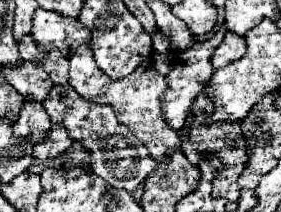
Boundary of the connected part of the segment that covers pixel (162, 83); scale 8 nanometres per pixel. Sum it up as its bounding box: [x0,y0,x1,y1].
[70,41,180,161]

